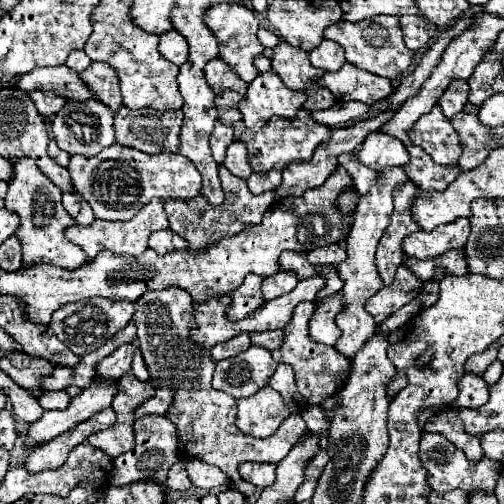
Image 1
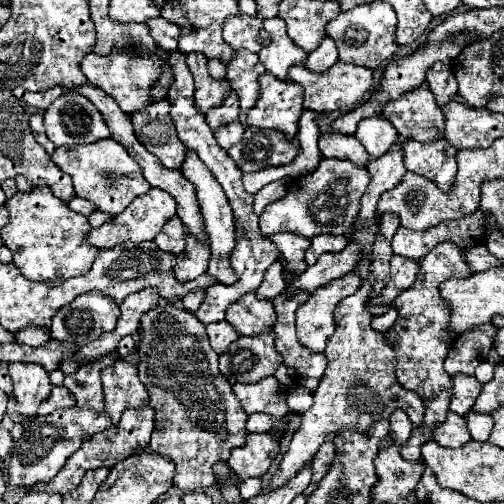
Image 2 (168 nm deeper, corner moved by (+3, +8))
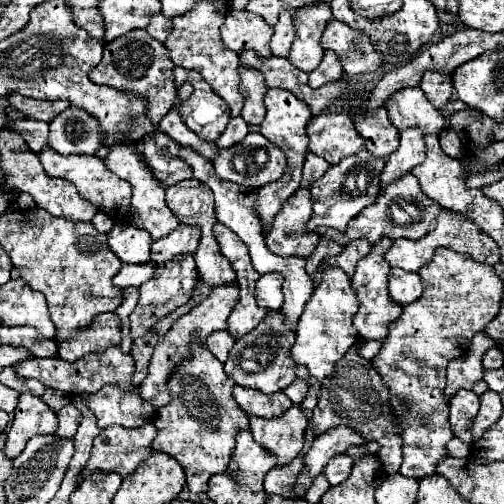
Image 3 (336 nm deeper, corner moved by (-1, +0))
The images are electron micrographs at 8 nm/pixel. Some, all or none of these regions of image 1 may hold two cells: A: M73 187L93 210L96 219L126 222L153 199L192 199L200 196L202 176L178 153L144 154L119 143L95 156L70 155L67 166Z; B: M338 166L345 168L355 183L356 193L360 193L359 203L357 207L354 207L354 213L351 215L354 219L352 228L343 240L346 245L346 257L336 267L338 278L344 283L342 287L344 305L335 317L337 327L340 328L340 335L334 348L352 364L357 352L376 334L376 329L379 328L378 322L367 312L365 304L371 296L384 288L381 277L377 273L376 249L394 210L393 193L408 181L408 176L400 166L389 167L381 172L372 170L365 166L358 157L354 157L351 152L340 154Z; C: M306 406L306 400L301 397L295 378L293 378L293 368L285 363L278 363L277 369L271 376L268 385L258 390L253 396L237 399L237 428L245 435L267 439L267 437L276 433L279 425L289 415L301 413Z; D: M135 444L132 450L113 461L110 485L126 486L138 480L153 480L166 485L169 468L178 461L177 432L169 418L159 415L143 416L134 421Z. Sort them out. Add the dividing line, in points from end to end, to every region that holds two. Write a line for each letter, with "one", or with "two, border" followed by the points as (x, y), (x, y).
A: one
B: two, border (378, 172), (372, 186), (364, 194), (360, 195)
C: two, border (268, 385), (282, 397), (292, 412)
D: one

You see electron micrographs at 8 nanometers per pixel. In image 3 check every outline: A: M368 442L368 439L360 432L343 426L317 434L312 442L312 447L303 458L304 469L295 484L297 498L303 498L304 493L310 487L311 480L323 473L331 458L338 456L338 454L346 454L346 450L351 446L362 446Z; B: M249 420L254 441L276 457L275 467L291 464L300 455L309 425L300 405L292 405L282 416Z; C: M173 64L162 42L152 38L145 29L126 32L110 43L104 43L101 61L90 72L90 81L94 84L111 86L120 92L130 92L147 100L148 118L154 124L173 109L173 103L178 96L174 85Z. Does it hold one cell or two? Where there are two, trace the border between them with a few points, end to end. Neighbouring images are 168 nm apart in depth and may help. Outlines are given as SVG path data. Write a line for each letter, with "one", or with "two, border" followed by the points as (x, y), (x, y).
A: one
B: one
C: one

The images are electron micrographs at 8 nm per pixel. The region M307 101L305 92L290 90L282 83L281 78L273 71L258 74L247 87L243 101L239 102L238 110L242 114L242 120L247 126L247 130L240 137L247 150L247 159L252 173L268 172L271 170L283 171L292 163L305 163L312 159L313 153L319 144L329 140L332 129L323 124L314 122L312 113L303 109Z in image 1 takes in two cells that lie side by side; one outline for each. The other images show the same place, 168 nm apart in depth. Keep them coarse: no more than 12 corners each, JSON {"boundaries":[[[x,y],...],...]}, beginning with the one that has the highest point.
{"boundaries":[[[273,71],[258,74],[238,110],[247,129],[293,120],[307,101]],[[302,109],[240,137],[252,173],[312,159],[332,129]]]}

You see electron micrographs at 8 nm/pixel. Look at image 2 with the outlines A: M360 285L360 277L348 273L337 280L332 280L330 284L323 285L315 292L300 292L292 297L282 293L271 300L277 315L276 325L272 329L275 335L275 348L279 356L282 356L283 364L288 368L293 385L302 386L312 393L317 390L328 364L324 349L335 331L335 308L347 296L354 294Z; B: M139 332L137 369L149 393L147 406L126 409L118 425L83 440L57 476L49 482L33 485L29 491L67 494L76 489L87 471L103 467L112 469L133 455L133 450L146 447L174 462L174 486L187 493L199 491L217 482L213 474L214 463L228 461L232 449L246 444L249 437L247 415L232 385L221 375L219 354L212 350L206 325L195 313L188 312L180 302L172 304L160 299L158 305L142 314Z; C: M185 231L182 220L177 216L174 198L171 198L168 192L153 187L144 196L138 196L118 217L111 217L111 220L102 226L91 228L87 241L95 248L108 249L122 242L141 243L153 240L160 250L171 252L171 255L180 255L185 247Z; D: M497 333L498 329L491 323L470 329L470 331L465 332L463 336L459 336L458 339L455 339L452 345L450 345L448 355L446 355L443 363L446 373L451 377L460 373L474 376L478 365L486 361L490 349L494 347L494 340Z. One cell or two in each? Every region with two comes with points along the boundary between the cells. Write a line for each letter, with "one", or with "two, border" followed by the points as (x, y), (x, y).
A: two, border (310, 293), (294, 312), (296, 335), (304, 346), (307, 346), (314, 352), (323, 352)
B: two, border (149, 402), (154, 411), (155, 426), (151, 431), (147, 447)
C: two, border (176, 215), (174, 214), (159, 229), (153, 238), (154, 240)
D: one

